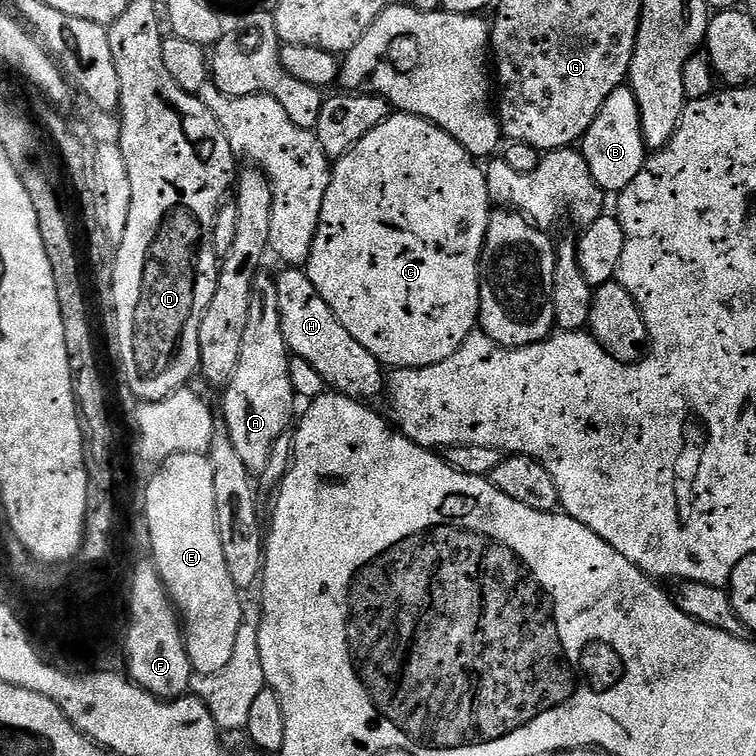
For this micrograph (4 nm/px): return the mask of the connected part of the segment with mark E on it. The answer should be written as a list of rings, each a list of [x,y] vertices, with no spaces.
[[[178,453],[161,463],[151,473],[148,480],[148,489],[146,490],[146,516],[149,519],[150,526],[150,549],[151,559],[154,561],[160,577],[164,583],[164,589],[178,613],[179,619],[182,621],[182,631],[184,633],[184,649],[188,651],[188,657],[192,663],[193,673],[201,676],[209,676],[218,670],[222,670],[222,666],[226,666],[226,662],[230,662],[230,654],[234,654],[234,642],[238,638],[238,622],[240,621],[240,609],[242,607],[241,593],[234,586],[234,582],[230,578],[230,570],[226,570],[226,558],[222,558],[222,542],[218,538],[218,526],[216,525],[216,507],[214,506],[214,470],[212,469],[212,461],[207,455],[198,453]]]

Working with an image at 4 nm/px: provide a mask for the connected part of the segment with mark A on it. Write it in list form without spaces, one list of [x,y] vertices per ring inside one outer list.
[[[257,274],[252,283],[250,314],[246,314],[246,330],[242,334],[242,354],[238,354],[238,366],[223,389],[223,427],[242,458],[242,466],[253,474],[266,469],[274,442],[293,427],[298,405],[294,386],[290,386],[290,353],[282,334],[278,286],[271,275],[264,275]]]

